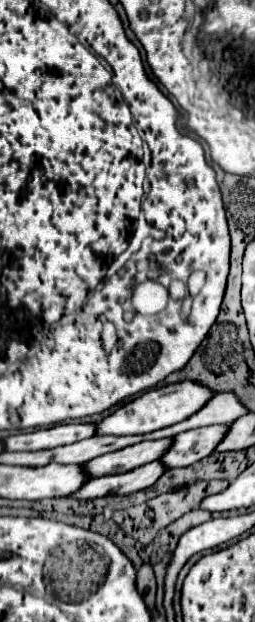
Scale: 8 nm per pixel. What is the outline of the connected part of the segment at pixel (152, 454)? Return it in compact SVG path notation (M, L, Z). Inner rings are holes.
M162 438L154 442L140 442L116 452L108 452L104 456L98 456L84 464L84 470L90 476L108 476L108 474L120 474L130 472L142 464L160 460L166 454L166 448L170 448L172 438Z

